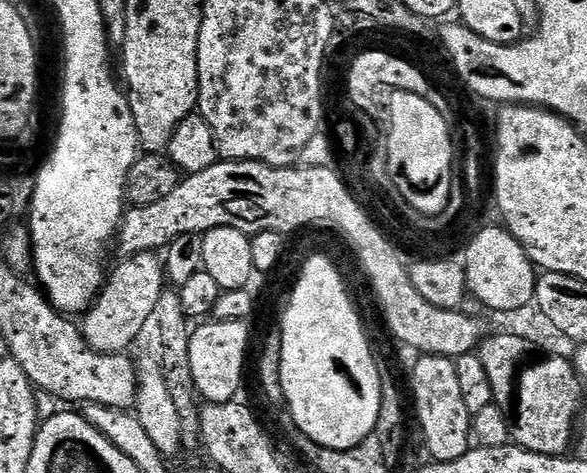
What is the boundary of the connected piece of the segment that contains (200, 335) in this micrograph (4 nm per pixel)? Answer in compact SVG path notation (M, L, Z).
M206 320L190 335L190 367L199 395L207 403L233 402L239 397L242 373L246 370L246 349L250 346L249 325L245 321Z

